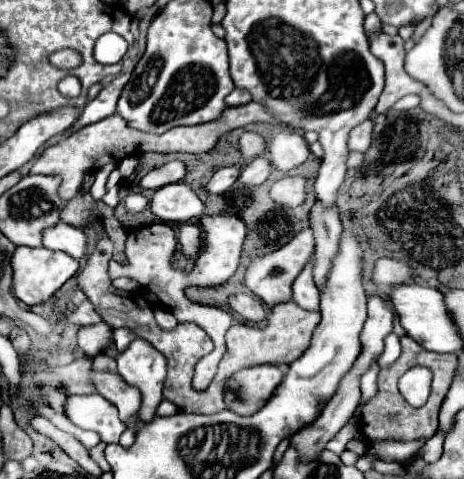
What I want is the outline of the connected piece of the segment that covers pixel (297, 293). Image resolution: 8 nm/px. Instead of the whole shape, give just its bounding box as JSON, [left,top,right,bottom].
[293,255,319,311]

